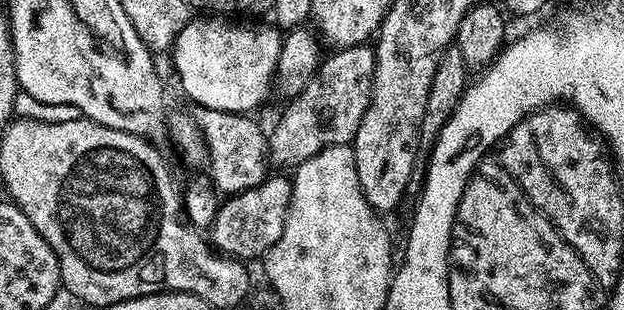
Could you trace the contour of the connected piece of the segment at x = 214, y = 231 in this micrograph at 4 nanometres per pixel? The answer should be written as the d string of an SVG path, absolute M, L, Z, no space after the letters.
M271 174L260 185L250 187L239 195L229 196L219 206L218 216L208 228L208 239L214 250L232 259L261 260L284 233L293 188L293 182L287 176L285 179L282 175Z

